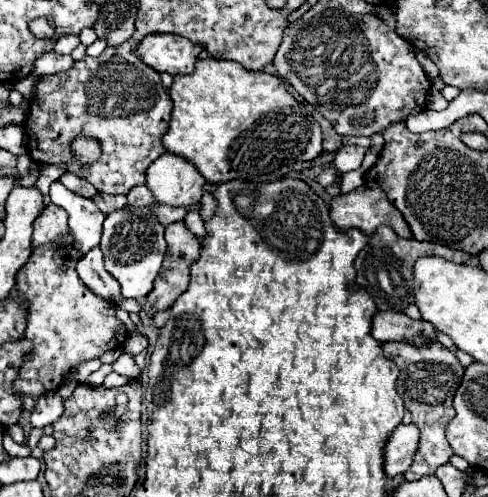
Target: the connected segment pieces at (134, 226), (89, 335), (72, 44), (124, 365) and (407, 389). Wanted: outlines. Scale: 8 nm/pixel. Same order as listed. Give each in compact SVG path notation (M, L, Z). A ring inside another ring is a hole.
M124 206L110 212L104 220L100 248L104 252L106 270L120 282L124 298L140 298L150 294L152 282L166 256L166 240L164 226L148 206Z
M66 236L48 246L38 246L16 274L18 296L28 302L28 328L24 338L34 344L34 350L24 358L20 376L14 382L14 390L24 396L58 390L74 366L84 360L100 358L128 338L126 326L116 318L116 306L96 296L78 278L76 262L80 258L82 254L74 248L72 236Z
M64 36L64 38L58 38L54 52L60 52L60 54L66 52L66 54L70 54L78 44L80 44L78 36Z
M122 354L114 364L112 364L112 368L114 368L114 372L118 372L118 374L122 374L122 376L128 376L128 378L132 378L132 380L136 380L136 378L140 378L140 374L142 374L142 370L136 366L136 362L134 362L134 356L132 354Z
M438 340L422 346L416 346L412 342L384 342L382 352L398 366L398 394L402 396L404 406L412 412L414 424L420 428L420 442L414 454L414 462L404 474L406 480L420 480L422 476L434 474L436 468L446 464L454 454L452 446L446 440L446 426L456 414L452 408L452 400L456 394L456 386L460 386L462 382L464 368L456 360L456 356Z

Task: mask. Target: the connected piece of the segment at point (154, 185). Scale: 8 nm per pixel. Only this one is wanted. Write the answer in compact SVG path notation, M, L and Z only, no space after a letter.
M172 152L162 154L146 172L146 186L158 204L196 206L202 198L204 176L192 164Z

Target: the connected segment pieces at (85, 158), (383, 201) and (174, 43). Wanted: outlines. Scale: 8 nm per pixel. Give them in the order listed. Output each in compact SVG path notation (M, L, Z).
M78 138L76 142L72 142L72 152L80 162L92 162L100 156L100 146L98 142L92 142L92 138Z
M360 186L348 194L340 194L330 202L330 218L340 230L358 228L366 236L376 230L376 226L392 226L402 238L412 238L408 224L402 214L388 202L382 188Z
M150 34L136 48L136 56L158 74L192 74L202 46L176 34Z

